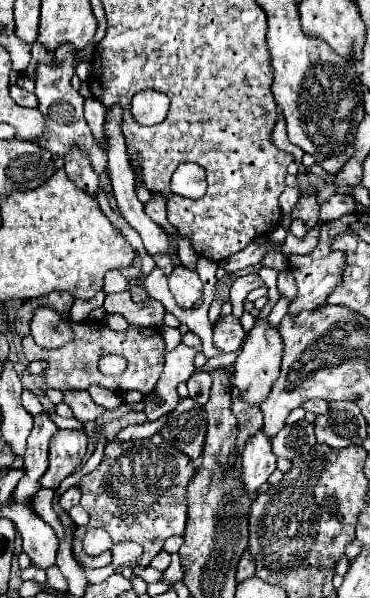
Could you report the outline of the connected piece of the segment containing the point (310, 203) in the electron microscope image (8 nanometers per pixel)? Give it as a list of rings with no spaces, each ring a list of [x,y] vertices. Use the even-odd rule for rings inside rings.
[[[313,193],[313,195],[301,195],[299,201],[297,201],[297,205],[291,211],[291,219],[303,219],[309,229],[313,225],[317,225],[317,221],[319,221],[317,193]]]

